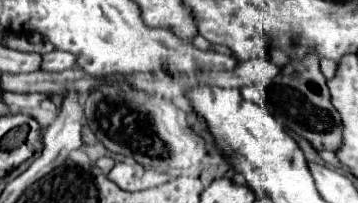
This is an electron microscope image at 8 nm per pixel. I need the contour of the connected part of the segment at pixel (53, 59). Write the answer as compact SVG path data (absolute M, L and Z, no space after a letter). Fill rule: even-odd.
M53 50L41 58L41 70L43 72L61 72L61 70L69 70L69 68L75 68L73 54Z

